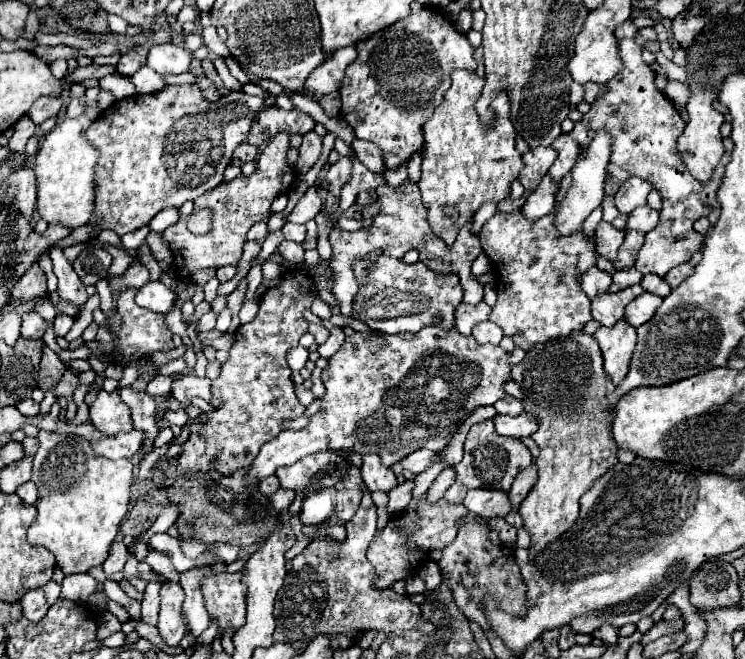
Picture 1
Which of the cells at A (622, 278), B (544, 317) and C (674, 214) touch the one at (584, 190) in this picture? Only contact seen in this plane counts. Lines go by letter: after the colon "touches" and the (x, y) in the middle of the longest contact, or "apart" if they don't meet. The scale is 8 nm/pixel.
A: apart
B: touches (558, 210)
C: touches (609, 155)

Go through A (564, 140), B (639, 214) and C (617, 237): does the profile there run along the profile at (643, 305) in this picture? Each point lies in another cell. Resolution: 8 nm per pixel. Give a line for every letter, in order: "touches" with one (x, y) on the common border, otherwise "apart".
A: apart
B: apart
C: apart

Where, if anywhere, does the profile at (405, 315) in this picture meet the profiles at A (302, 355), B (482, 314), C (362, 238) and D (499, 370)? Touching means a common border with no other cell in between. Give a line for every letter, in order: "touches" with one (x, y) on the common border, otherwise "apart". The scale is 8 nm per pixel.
A: apart
B: touches (454, 314)
C: touches (446, 272)
D: touches (404, 332)

